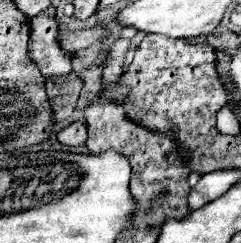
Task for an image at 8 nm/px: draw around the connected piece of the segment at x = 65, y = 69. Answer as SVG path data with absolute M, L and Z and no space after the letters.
M32 17L30 19L30 61L36 63L44 77L60 77L70 73L70 57L60 43L56 43L58 21L52 17Z

